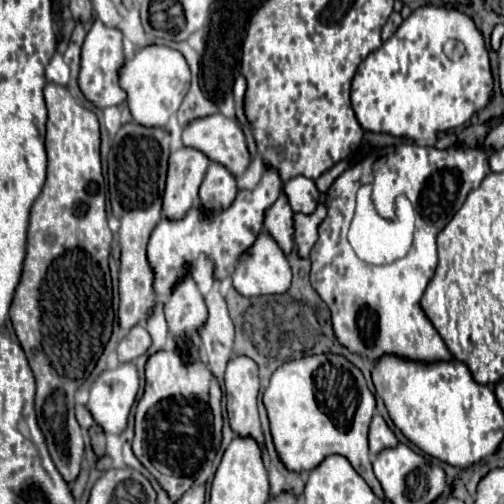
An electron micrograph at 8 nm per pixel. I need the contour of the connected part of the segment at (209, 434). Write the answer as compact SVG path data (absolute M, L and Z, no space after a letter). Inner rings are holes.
M186 344L186 350L188 358L182 358L178 348L160 350L148 358L146 388L136 406L136 438L132 442L136 458L174 500L192 486L204 458L218 450L224 422L216 376L200 362L196 346Z

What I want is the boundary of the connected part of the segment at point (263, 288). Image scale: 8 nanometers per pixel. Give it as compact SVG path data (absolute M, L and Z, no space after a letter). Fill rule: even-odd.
M264 230L260 232L260 236L256 236L256 242L252 244L252 248L248 248L248 252L244 252L238 258L238 266L234 268L232 274L234 280L234 288L244 294L244 296L260 296L260 294L282 294L290 288L290 280L292 280L292 272L288 266L288 260L282 252L282 248L276 244L276 240Z

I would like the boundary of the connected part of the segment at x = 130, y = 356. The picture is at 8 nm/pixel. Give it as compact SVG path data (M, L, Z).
M136 324L136 328L130 328L130 332L120 340L118 358L120 362L132 362L140 354L144 354L148 346L150 346L150 334L142 324Z

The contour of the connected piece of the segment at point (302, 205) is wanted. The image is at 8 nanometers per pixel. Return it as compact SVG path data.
M296 176L284 184L284 192L286 192L294 212L306 212L306 214L314 212L314 208L318 204L318 188L316 188L314 180L310 180L306 176Z

